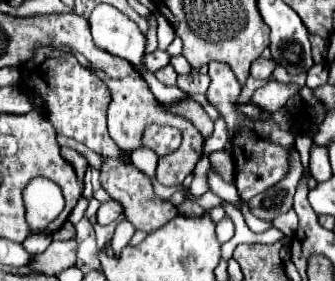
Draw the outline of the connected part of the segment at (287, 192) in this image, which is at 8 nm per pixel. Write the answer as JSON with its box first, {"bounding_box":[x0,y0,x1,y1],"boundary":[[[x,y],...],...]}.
{"bounding_box":[248,160,304,220],"boundary":[[[294,160],[294,168],[290,168],[290,172],[286,174],[286,180],[280,180],[274,188],[268,188],[266,192],[254,196],[248,202],[250,212],[262,220],[274,220],[276,216],[288,212],[292,208],[292,198],[302,178],[302,172],[304,168],[300,160]]]}

